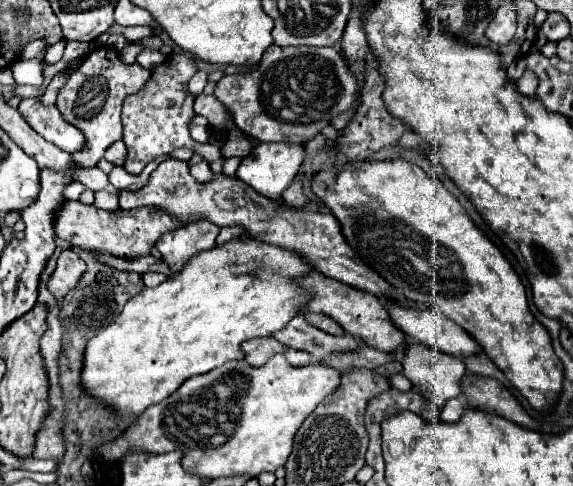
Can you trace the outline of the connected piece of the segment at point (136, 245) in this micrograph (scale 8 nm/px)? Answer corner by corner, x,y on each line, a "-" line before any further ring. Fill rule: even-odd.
67,200
61,204
61,212
57,212
57,220
53,220
59,242
67,242
71,246
81,246
87,250
99,250
113,254
117,258
137,260
141,256
149,256
153,244
161,234
181,224
179,218
165,214
163,210
153,207
139,207
133,210
99,210
95,206
85,206
77,200

